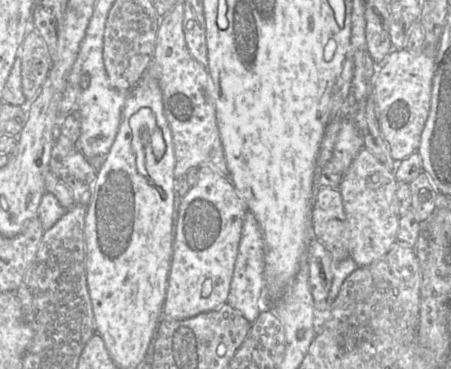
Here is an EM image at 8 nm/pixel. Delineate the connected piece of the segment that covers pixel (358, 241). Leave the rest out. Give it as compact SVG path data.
M362 148L344 174L339 190L350 230L350 258L358 267L382 258L396 243L401 214L395 170L388 168L370 150Z

